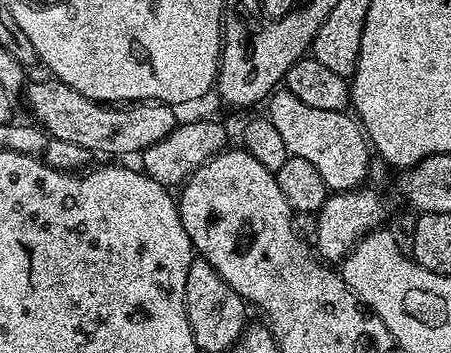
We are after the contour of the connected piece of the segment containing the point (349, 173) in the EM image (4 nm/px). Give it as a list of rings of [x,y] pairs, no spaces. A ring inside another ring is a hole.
[[[281,87],[268,98],[267,116],[271,123],[275,123],[275,131],[279,131],[283,143],[287,143],[287,151],[290,157],[307,159],[315,171],[319,171],[323,178],[326,190],[334,193],[346,193],[348,189],[356,189],[366,180],[368,175],[368,163],[371,156],[371,146],[358,122],[348,112],[319,111],[319,107],[307,107],[300,99],[295,99],[288,89]]]

